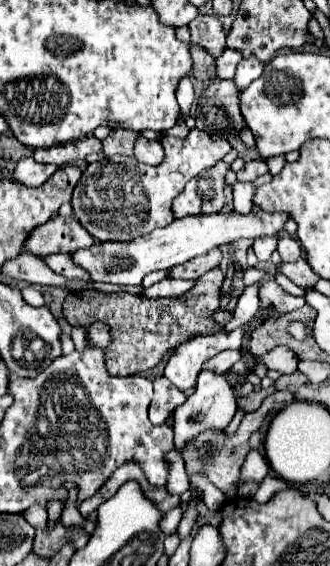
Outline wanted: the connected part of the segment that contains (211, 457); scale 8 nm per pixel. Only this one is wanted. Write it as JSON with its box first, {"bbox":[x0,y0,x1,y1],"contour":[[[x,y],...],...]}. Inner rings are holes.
{"bbox":[183,391,293,497],"contour":[[[277,391],[275,395],[267,397],[263,401],[263,405],[257,409],[257,411],[251,411],[243,417],[237,433],[233,437],[225,437],[223,431],[207,431],[207,433],[201,433],[191,447],[187,447],[187,451],[183,453],[183,461],[185,461],[185,467],[187,467],[187,473],[193,475],[197,471],[203,471],[207,473],[209,481],[221,489],[227,497],[235,497],[235,491],[237,491],[237,483],[241,479],[241,467],[243,467],[243,461],[247,457],[247,453],[251,451],[249,449],[249,437],[253,435],[253,431],[259,431],[259,427],[263,425],[265,421],[265,415],[279,403],[279,399],[283,399],[283,403],[289,403],[293,399],[291,393],[287,391]],[[267,409],[267,411],[265,411]]]}

